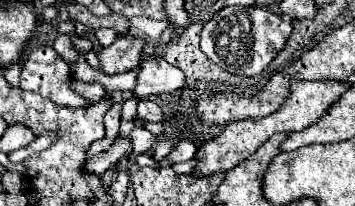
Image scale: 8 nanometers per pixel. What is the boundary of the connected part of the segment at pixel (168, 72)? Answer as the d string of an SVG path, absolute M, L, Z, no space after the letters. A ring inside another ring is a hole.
M142 55L138 65L138 85L134 89L134 97L138 101L152 95L178 91L184 85L184 73L178 67L170 65L166 59L156 55Z

